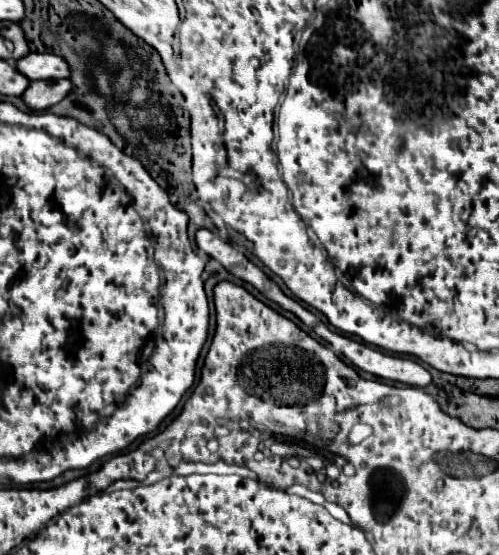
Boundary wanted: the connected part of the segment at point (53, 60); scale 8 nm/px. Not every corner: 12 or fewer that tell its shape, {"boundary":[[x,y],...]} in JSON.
{"boundary":[[28,53],[16,69],[30,81],[64,79],[68,63],[52,53]]}

